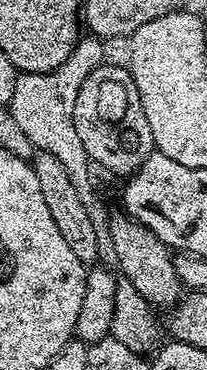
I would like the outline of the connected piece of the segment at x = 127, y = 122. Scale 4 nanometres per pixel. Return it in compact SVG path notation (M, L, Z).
M103 64L95 68L91 75L80 87L76 99L74 126L80 142L84 144L84 151L91 163L103 166L114 174L129 176L134 174L148 160L150 154L155 153L152 127L145 115L144 104L141 103L140 92L134 83L133 76L125 65L110 66Z

